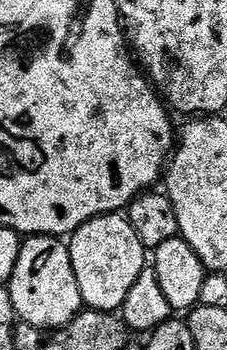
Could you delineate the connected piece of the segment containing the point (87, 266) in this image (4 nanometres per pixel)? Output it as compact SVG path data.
M120 212L103 214L101 218L91 218L89 222L82 224L75 234L71 235L70 249L74 276L78 276L78 288L82 292L84 306L90 310L119 311L123 307L127 294L130 293L130 287L136 283L138 276L142 276L142 272L146 269L146 262L144 262L146 245L139 238L128 218Z

